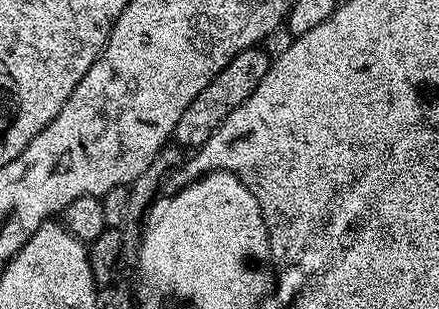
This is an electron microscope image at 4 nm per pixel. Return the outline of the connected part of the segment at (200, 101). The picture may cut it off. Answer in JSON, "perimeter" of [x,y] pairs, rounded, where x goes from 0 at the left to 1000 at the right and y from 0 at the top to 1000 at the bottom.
{"perimeter":[[[590,146],[538,172],[538,184],[528,184],[528,197],[519,197],[519,210],[510,210],[510,223],[501,223],[497,246],[474,275],[465,275],[465,288],[456,288],[456,301],[446,301],[446,327],[437,327],[437,340],[428,340],[428,353],[419,353],[410,392],[401,392],[392,450],[403,472],[417,482],[462,476],[474,456],[474,443],[483,443],[483,430],[492,430],[492,417],[501,417],[501,405],[510,405],[517,379],[540,346],[556,340],[556,327],[565,327],[565,314],[574,314],[574,301],[583,301],[583,275],[592,275],[592,262],[601,262],[601,236],[610,236],[620,201],[620,178],[613,178],[601,155],[604,149]]]}

